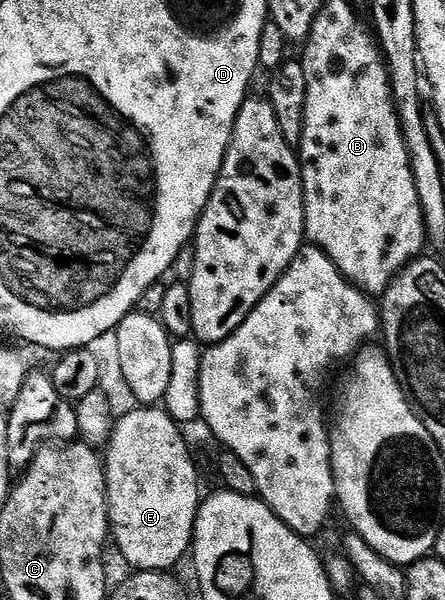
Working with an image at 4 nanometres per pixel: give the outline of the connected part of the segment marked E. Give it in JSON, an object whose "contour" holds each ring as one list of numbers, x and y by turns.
{"contour":[[137,408,116,419,103,454,105,496,109,500,109,528,117,550,133,565,134,571,172,571,181,557,190,553,197,509,203,493,197,483,197,466,189,455,189,446,181,435,182,427,164,408]]}

